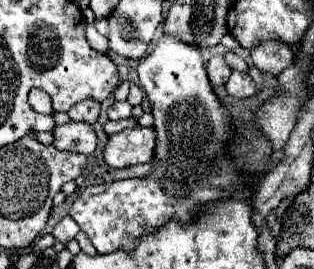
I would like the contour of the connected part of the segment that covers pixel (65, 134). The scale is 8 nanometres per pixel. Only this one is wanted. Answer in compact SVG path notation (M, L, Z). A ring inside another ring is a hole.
M67 122L63 126L55 126L53 130L53 146L61 152L73 154L93 154L95 152L95 132L89 124Z

